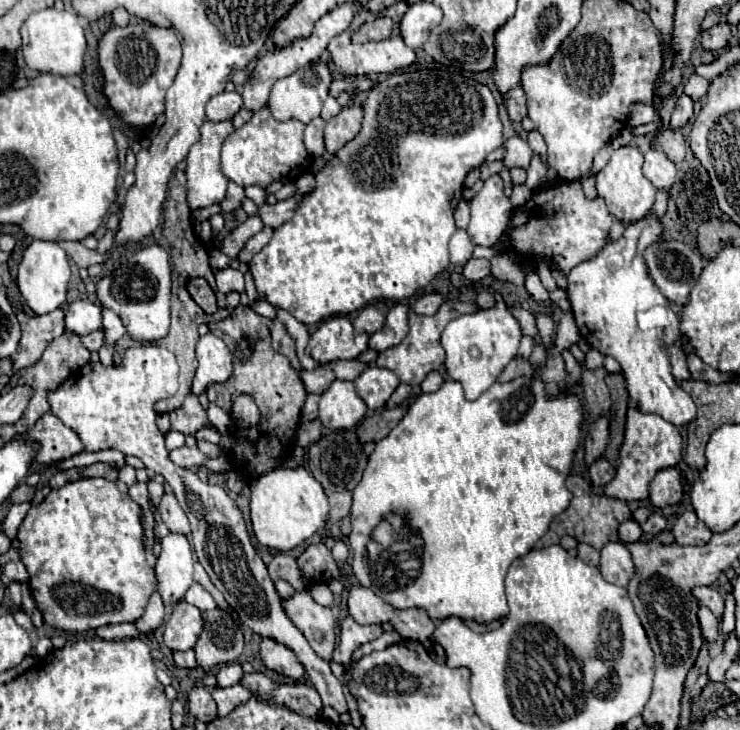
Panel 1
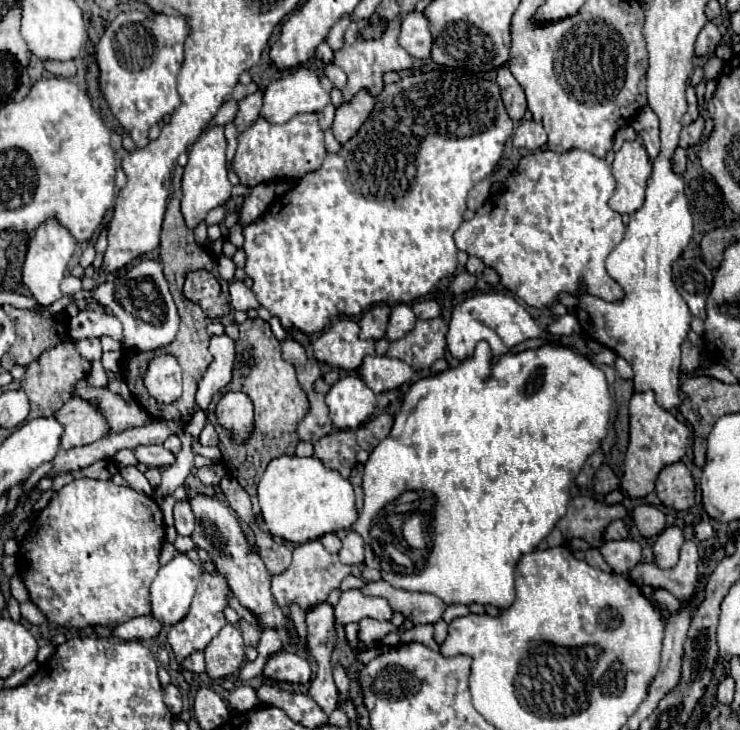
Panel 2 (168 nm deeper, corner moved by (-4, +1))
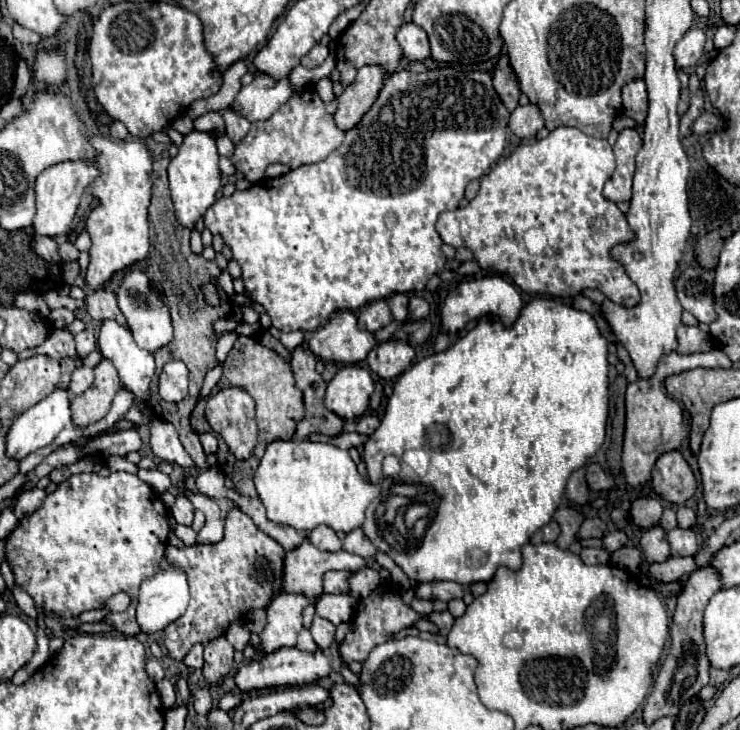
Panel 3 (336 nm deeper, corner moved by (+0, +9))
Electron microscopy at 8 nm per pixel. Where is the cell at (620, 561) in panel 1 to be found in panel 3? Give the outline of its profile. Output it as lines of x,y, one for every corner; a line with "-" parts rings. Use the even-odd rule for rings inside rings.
611,530
603,536
603,546
607,552
615,552
627,544
627,536
621,530

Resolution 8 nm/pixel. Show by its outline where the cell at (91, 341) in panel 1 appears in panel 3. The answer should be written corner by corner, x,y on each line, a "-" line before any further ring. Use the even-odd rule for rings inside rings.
83,330
83,332
75,334
75,344
77,344
77,354
79,354
79,358
87,358
87,354
97,348
97,338
93,336
93,332

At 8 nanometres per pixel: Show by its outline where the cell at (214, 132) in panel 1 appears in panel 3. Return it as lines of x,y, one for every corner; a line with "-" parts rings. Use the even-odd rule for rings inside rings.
197,130
189,132
183,138
183,144
179,146
179,154
171,158
167,172
169,172
169,186
175,204
175,216
183,226
193,228
195,222
209,210
209,206
215,204
217,194
221,190
221,170
219,170
215,136

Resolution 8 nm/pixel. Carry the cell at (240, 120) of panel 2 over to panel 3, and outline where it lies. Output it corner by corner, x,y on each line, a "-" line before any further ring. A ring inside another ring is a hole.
231,108
223,110
221,114
223,114
225,124
227,124
227,136
229,136
233,142
241,140
241,138
243,138
243,136
249,132
251,122
249,122
249,120
247,120
243,114
239,114
239,112
231,110

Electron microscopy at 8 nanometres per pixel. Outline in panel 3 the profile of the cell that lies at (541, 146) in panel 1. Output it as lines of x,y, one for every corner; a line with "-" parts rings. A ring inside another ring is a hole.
533,104
519,106
511,112
509,128
517,138
523,138
523,140
535,138
535,134
543,128
543,116
539,108
535,108

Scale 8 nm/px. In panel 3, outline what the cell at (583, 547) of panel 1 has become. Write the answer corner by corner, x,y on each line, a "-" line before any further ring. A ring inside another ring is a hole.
583,548
581,550
581,560
585,564
609,564
611,554
603,548

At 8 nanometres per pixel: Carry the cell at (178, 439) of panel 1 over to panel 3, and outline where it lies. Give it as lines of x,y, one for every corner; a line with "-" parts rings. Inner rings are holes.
155,418
151,422
151,450
157,458
161,458
165,462
179,464
185,469
195,468
195,462
189,458
183,444
181,444
177,430
167,420

